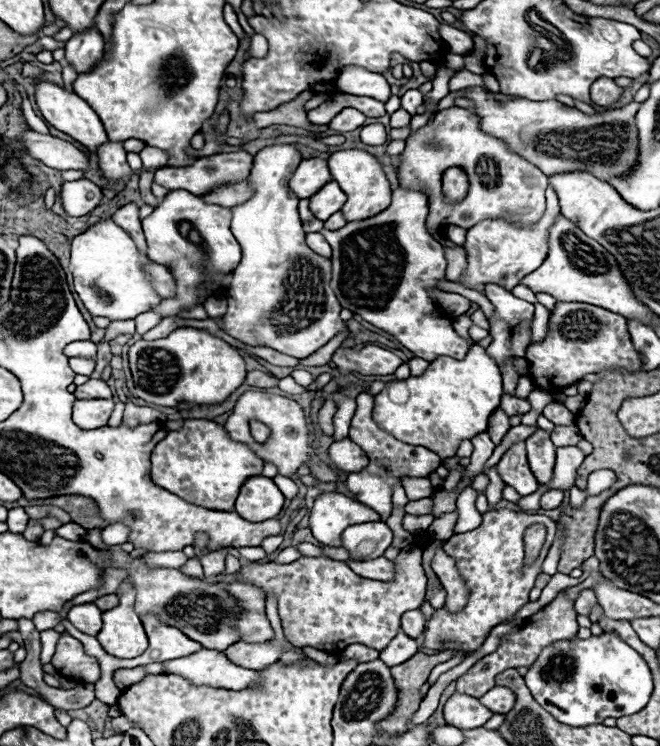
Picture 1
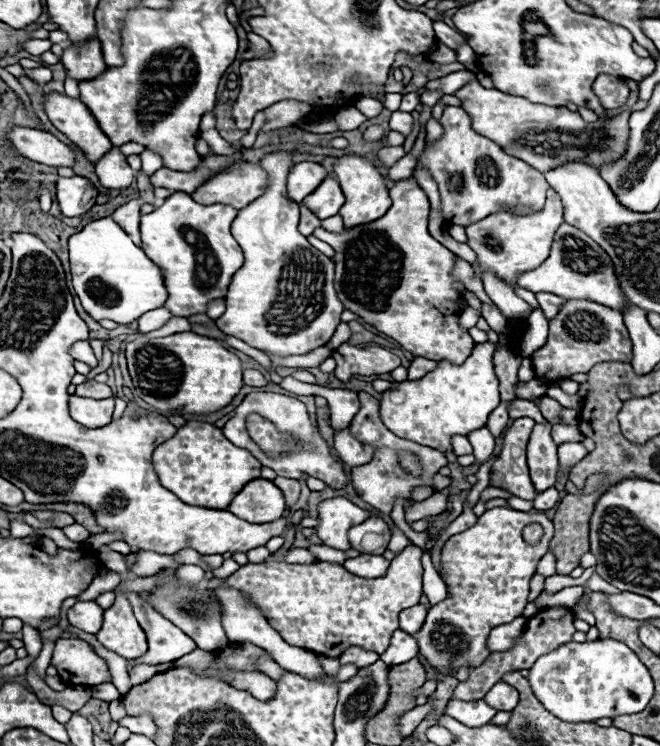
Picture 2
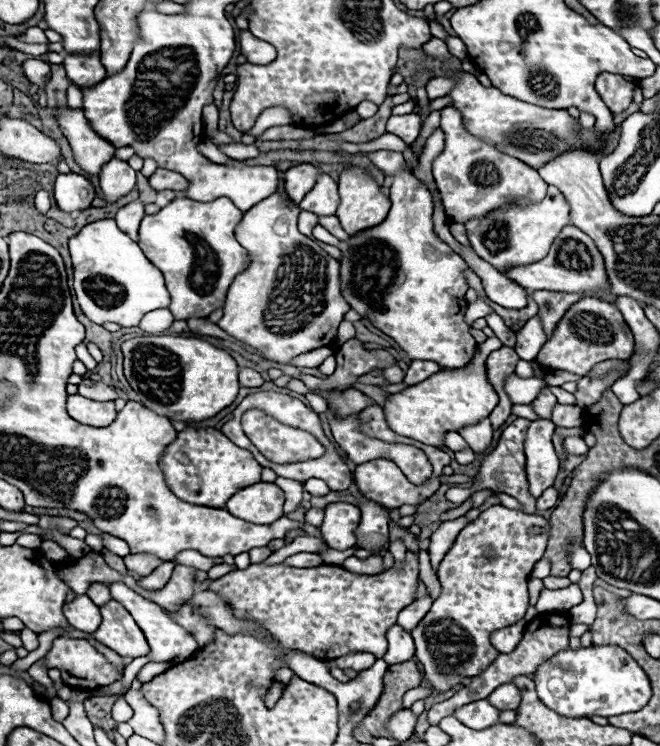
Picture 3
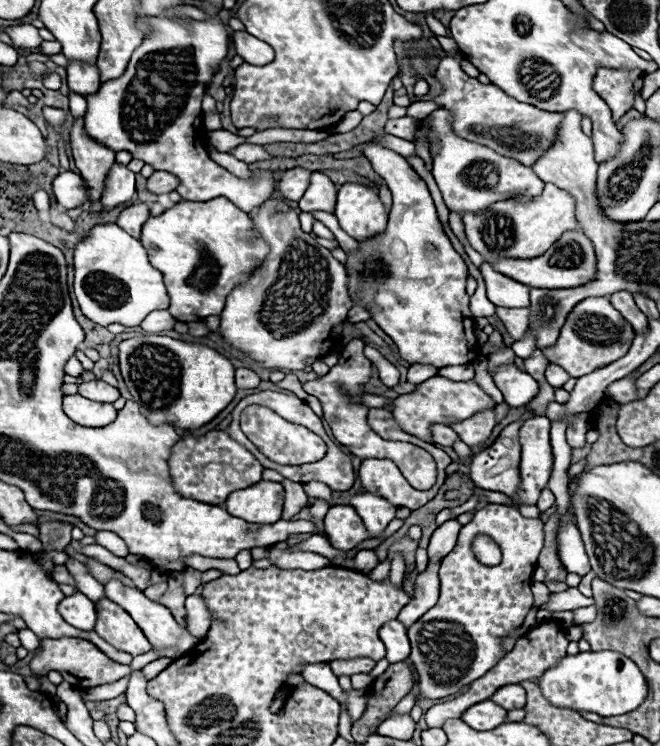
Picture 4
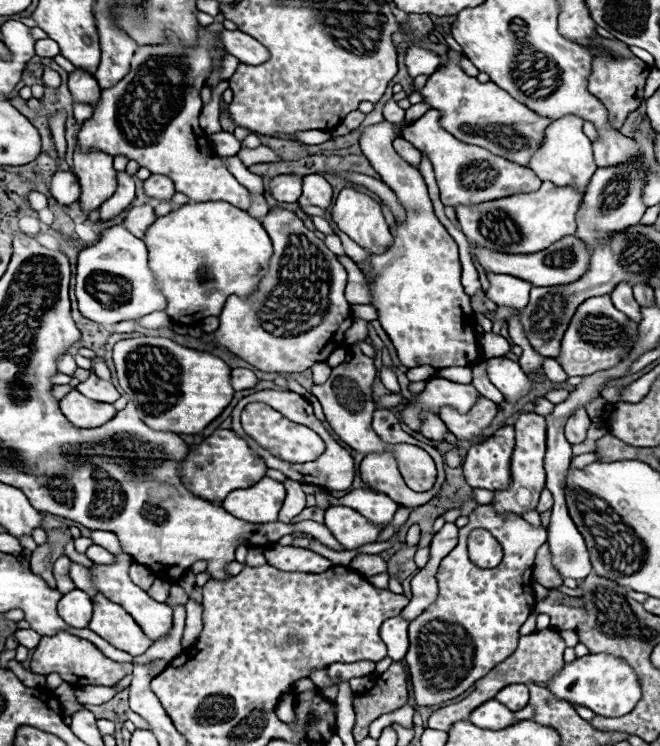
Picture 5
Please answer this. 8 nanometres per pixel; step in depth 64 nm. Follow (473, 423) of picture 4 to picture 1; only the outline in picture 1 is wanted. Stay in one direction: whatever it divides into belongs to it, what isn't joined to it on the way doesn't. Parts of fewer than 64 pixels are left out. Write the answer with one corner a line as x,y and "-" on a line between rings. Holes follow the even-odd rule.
488,432
476,434
476,436
472,438
472,444
474,444
474,452
472,452
472,456
470,456
470,460
472,460
472,462
470,462
470,466
466,468
468,478
464,480
464,484
470,484
470,478
474,478
476,474
480,474
480,472
482,472
484,462
492,456
492,452
494,452
494,448
496,448
496,444
490,440

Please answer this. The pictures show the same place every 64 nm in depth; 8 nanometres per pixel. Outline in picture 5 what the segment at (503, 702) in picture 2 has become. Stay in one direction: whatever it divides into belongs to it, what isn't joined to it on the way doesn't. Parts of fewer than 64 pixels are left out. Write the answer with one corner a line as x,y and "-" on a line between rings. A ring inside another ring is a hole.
512,684
506,686
504,690
500,690
500,694
496,694
496,700
502,702
504,706
508,706
512,712
522,710
524,706
528,706
530,700
530,692
526,684

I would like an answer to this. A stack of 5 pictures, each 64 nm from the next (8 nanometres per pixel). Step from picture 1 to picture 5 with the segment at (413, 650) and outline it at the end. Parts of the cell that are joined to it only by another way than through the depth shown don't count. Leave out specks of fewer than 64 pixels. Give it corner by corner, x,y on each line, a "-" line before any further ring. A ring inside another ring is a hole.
394,616
382,624
382,640
388,646
388,656
400,662
408,650
408,620

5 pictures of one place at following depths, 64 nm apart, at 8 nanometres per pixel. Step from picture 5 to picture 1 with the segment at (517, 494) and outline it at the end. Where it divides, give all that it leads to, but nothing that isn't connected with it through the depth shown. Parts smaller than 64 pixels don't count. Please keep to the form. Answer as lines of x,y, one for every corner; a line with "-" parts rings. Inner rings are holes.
538,428
528,440
526,440
526,452
528,452
528,464
532,474
536,476
538,484
550,484
554,462
556,462
556,446
550,440
550,432

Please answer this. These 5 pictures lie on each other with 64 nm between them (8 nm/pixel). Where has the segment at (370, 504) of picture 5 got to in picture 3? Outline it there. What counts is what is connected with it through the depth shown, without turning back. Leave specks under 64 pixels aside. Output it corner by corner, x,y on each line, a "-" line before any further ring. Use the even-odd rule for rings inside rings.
311,478
304,483
304,489
313,496
324,496
330,489
327,484
320,479
-
362,500
358,508
362,512
362,520
358,526
358,544
368,552
378,552
388,540
388,522
392,510
374,500

